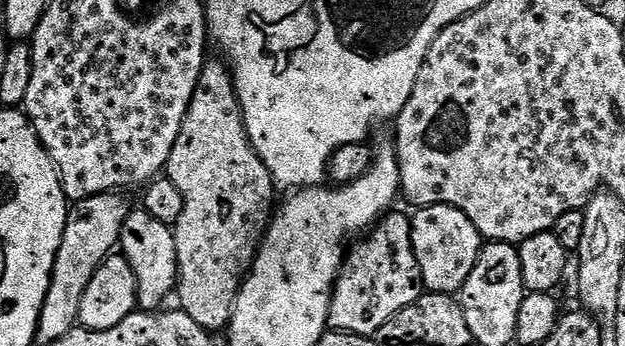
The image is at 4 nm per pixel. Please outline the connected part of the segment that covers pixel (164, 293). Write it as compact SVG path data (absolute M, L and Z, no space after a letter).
M144 209L130 210L121 230L120 250L137 278L137 302L140 310L155 311L168 295L174 294L177 285L177 254L173 227L160 223Z

